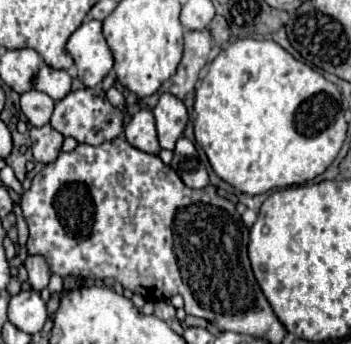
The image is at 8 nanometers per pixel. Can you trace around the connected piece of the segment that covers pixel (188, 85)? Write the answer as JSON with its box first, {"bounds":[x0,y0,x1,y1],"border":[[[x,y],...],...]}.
{"bounds":[144,30,212,108],"border":[[[208,30],[186,32],[184,34],[184,56],[178,66],[178,72],[170,80],[166,80],[166,84],[162,84],[162,88],[156,94],[144,98],[144,102],[150,108],[154,108],[160,94],[164,94],[164,92],[174,94],[178,100],[184,100],[186,94],[194,90],[200,70],[206,66],[206,56],[208,56],[210,48],[212,48],[212,38],[210,38]]]}

